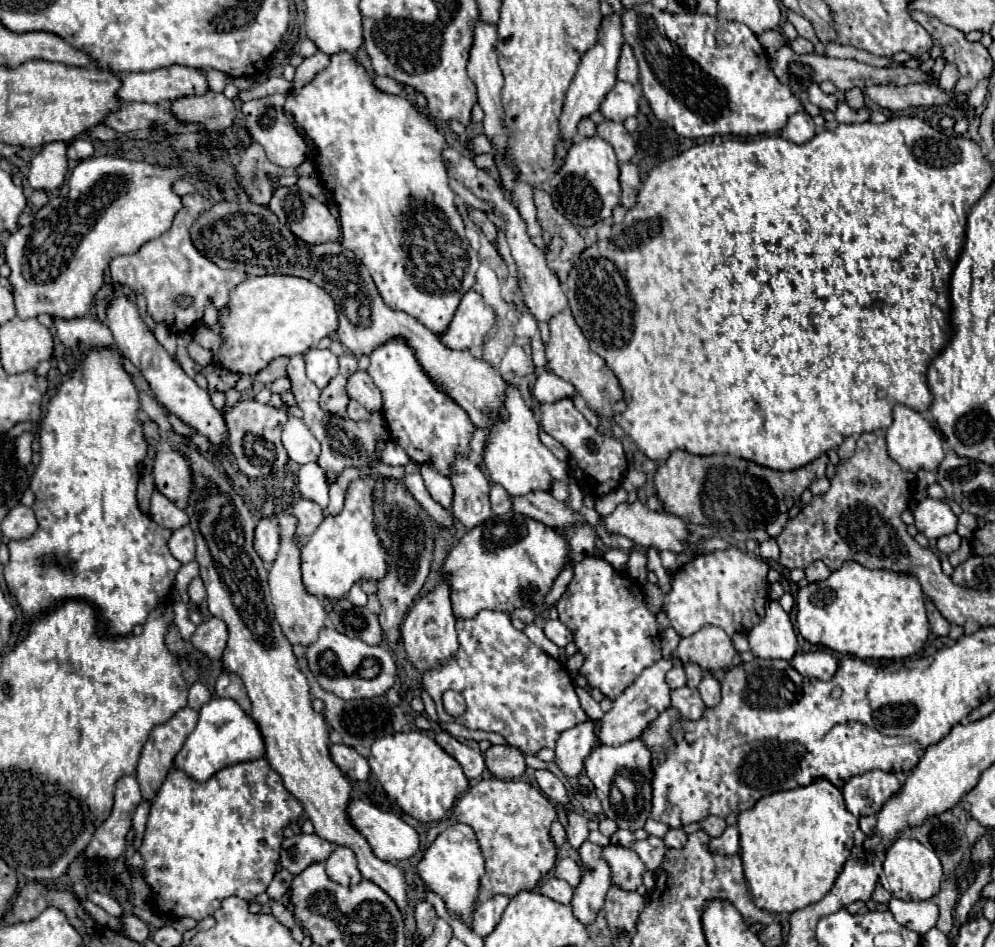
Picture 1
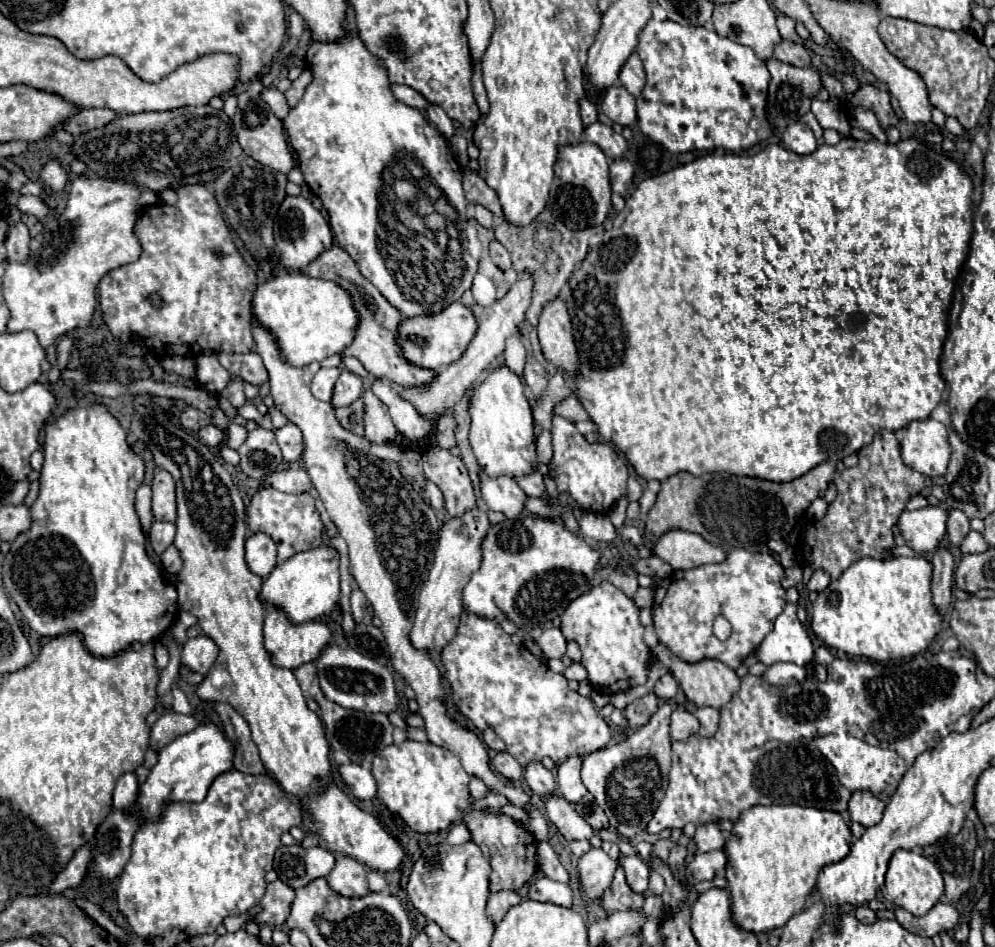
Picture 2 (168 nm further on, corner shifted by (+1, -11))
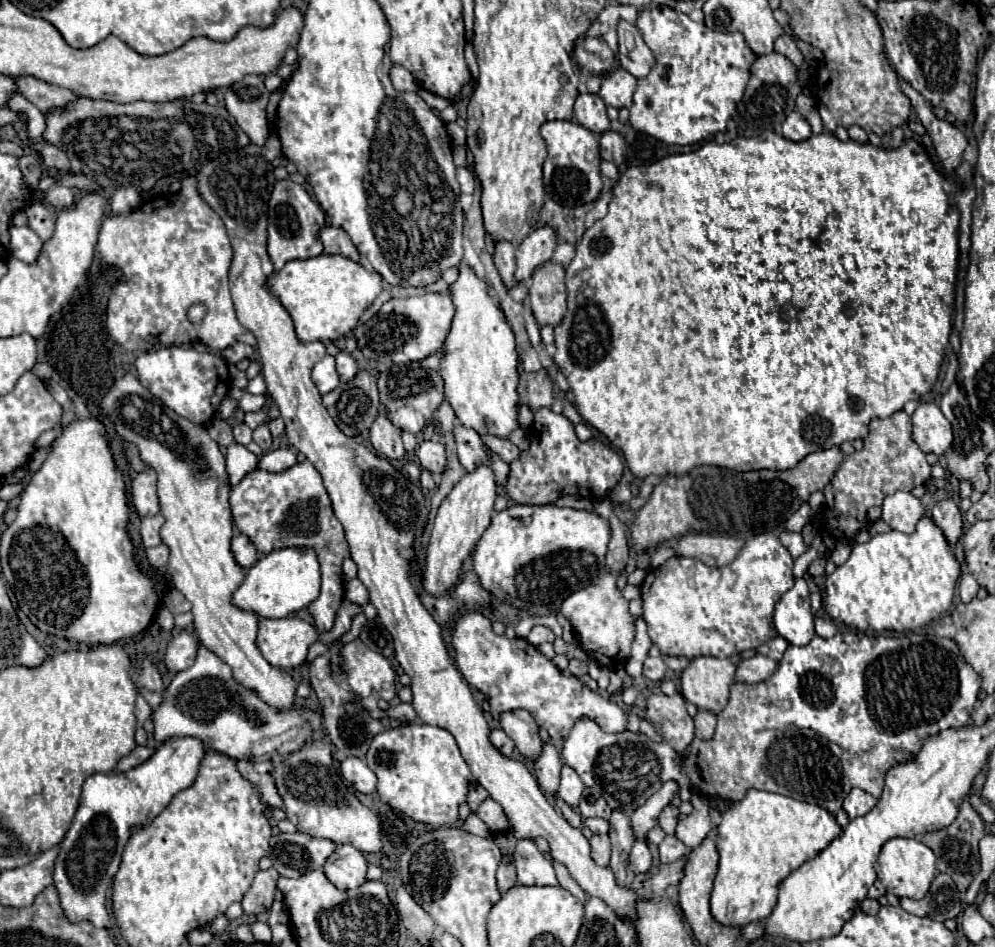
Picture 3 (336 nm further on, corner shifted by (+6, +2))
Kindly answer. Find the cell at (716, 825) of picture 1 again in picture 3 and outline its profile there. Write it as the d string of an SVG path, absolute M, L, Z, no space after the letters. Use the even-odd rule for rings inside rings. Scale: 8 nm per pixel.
M692 795L690 799L694 811L678 821L676 827L676 837L688 847L694 849L698 847L712 831L712 819L710 819L710 803L702 795Z

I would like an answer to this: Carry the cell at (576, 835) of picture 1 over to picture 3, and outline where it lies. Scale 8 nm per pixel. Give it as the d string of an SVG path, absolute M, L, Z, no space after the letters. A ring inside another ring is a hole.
M546 743L542 749L542 755L534 761L534 773L536 773L538 785L548 795L554 795L558 791L560 769L562 769L562 761L558 751L550 743Z

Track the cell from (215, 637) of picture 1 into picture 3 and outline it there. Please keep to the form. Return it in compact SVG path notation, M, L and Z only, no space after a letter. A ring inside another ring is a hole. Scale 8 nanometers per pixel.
M192 629L180 631L168 645L166 667L176 673L188 669L194 663L198 649L200 649L200 637Z

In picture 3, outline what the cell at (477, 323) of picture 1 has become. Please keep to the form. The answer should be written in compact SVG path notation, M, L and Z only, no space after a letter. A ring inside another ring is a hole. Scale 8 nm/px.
M418 293L404 299L386 301L380 311L360 325L354 333L358 339L360 351L368 359L376 359L380 363L408 363L426 359L434 351L444 347L444 341L450 333L450 323L454 317L454 303L446 293Z

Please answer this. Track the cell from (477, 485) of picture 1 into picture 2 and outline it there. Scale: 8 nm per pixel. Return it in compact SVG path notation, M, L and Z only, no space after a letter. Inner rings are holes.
M433 446L423 454L423 462L427 480L437 484L445 496L445 508L449 516L463 516L465 510L475 508L473 486L459 456Z

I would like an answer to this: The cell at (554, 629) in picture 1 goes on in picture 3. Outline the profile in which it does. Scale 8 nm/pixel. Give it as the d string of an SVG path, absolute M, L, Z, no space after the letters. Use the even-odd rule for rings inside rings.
M535 625L528 635L528 641L534 646L538 646L542 643L553 643L556 639L555 634L548 627L543 625Z

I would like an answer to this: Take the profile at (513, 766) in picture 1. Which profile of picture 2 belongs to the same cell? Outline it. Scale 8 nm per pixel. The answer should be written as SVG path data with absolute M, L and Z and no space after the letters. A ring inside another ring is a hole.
M497 752L493 758L491 758L491 768L495 772L499 772L501 776L509 778L509 780L519 780L521 774L523 774L523 768L521 764L515 760L515 756L511 756L509 752Z

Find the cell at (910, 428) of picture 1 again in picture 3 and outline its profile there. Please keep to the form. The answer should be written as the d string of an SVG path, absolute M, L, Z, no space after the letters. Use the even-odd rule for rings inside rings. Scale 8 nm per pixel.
M922 403L912 415L912 439L924 447L924 453L942 455L950 449L952 427L934 403Z

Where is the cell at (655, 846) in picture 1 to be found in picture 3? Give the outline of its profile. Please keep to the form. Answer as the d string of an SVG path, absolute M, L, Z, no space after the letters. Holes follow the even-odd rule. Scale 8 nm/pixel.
M668 805L668 807L660 813L660 817L658 817L658 827L660 827L666 835L674 835L676 825L678 825L678 809Z

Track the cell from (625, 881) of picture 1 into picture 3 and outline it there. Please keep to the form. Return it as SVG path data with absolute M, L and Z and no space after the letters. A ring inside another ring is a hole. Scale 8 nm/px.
M640 839L634 841L632 851L630 851L630 867L636 875L638 873L648 873L648 869L652 867L652 855L650 855L650 849L648 849L646 841L640 841Z

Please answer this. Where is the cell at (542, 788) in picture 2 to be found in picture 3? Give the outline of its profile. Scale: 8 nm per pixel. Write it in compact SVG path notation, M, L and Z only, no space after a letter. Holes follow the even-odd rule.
M514 711L514 713L502 715L500 727L516 743L518 751L528 761L534 761L542 753L542 741L538 737L538 727L528 711Z

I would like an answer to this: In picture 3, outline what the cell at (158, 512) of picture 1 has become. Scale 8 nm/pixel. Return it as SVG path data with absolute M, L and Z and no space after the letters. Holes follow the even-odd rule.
M160 513L154 515L154 517L142 517L140 535L142 535L144 547L156 547L156 545L162 543L162 539L160 539L162 523L164 523L164 517Z

